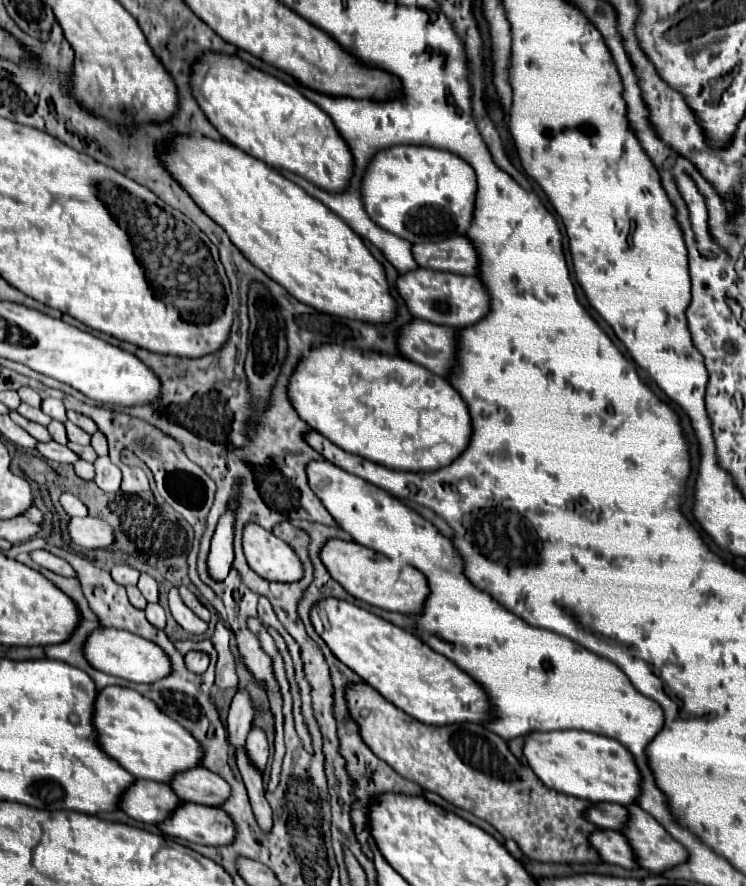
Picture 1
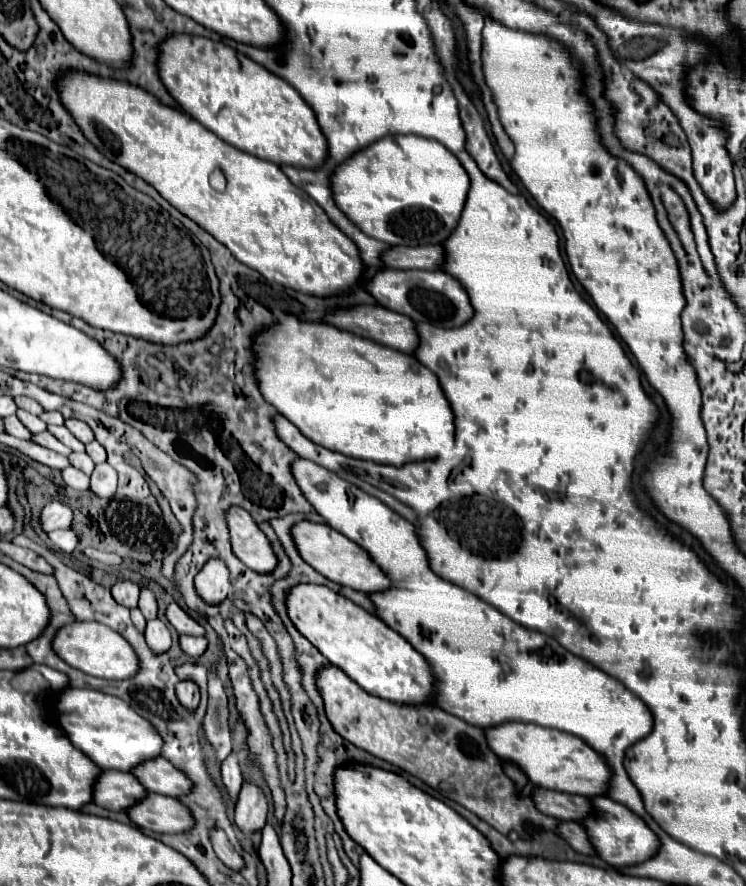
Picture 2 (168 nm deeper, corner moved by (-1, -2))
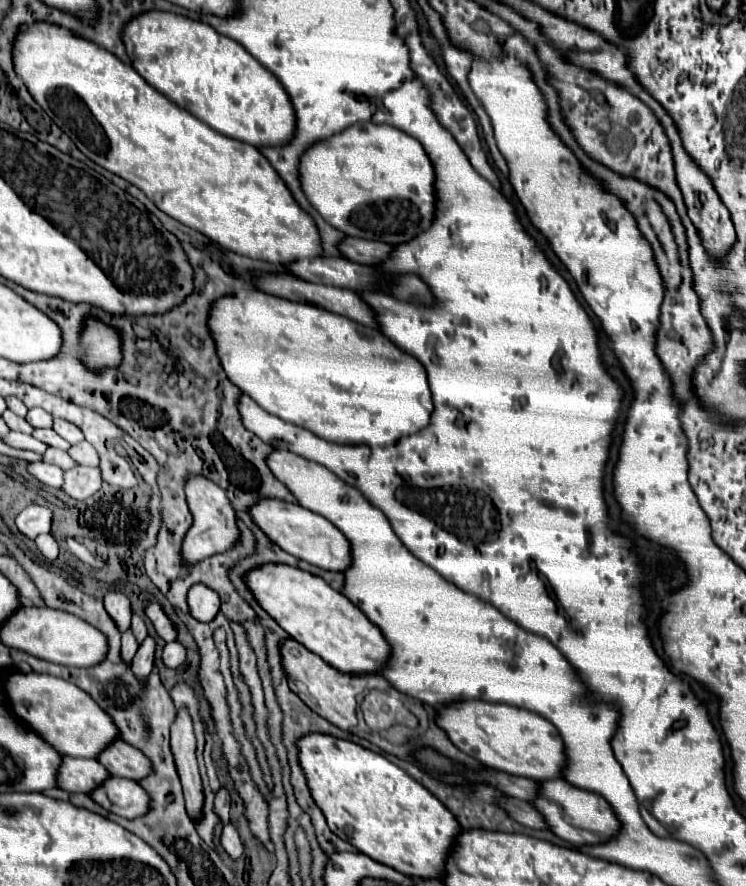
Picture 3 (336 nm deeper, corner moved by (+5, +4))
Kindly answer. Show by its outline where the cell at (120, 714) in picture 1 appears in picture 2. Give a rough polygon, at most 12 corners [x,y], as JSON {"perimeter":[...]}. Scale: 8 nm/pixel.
{"perimeter":[[71,687],[59,725],[101,769],[161,757],[155,725],[115,695]]}

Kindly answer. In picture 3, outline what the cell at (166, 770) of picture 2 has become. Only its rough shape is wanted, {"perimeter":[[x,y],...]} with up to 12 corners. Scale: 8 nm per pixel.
{"perimeter":[[123,739],[113,741],[97,761],[113,777],[139,781],[151,761]]}

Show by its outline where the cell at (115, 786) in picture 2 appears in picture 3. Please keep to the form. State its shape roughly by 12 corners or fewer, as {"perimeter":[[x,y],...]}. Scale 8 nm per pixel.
{"perimeter":[[63,757],[57,787],[89,793],[109,777],[93,759]]}

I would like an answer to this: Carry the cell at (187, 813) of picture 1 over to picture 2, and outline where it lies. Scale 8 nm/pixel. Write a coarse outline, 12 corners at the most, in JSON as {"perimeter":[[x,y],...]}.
{"perimeter":[[155,793],[127,815],[139,829],[177,835],[195,827],[191,809]]}

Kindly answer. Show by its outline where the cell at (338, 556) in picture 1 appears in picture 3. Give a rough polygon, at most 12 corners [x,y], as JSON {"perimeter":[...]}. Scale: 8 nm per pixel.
{"perimeter":[[257,501],[253,523],[283,551],[345,571],[349,541],[299,503]]}

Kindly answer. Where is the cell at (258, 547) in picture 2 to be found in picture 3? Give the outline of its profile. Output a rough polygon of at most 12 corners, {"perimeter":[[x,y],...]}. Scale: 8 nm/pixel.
{"perimeter":[[187,475],[193,525],[181,557],[195,565],[239,539],[219,485]]}

